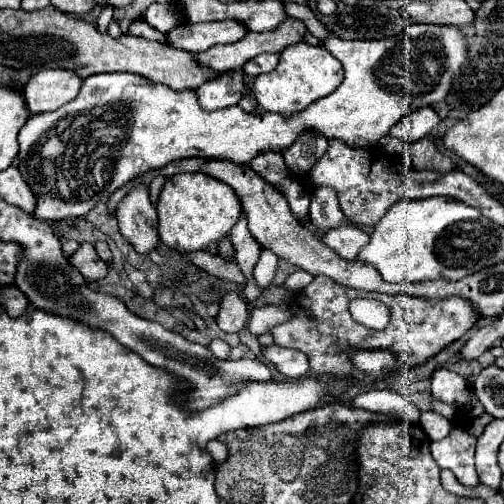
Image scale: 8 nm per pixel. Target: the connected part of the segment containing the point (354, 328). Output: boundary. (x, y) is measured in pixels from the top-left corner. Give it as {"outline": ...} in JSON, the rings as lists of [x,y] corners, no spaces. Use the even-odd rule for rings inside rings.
{"outline":[[[314,277],[310,285],[306,285],[302,291],[298,291],[290,303],[292,319],[274,327],[274,343],[288,349],[298,349],[308,355],[310,359],[310,371],[308,377],[322,377],[322,375],[334,375],[334,377],[350,377],[352,381],[362,381],[366,375],[362,371],[354,371],[354,365],[350,359],[346,359],[346,351],[390,351],[398,359],[398,365],[402,371],[418,367],[438,355],[442,349],[446,349],[452,341],[460,339],[468,329],[472,329],[482,315],[474,311],[472,303],[466,303],[462,297],[450,297],[442,301],[430,301],[430,299],[418,299],[414,295],[384,295],[384,293],[368,293],[358,291],[346,285],[338,285],[330,277]],[[368,297],[378,299],[390,307],[390,323],[382,331],[368,329],[360,323],[356,323],[348,311],[348,305],[352,299]]]}

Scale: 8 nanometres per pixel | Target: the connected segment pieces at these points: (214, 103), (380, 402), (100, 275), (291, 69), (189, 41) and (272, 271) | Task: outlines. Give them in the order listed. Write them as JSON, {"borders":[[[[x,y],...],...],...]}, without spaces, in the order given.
{"borders":[[[[230,71],[202,83],[196,89],[196,93],[198,93],[200,107],[206,111],[214,111],[214,109],[236,105],[246,89],[248,89],[248,83],[246,83],[244,71],[234,71],[234,73]]],[[[388,389],[360,393],[354,397],[352,405],[366,409],[366,411],[404,415],[406,419],[414,419],[414,423],[418,423],[418,419],[420,419],[420,411],[414,407],[414,403],[406,401],[402,395],[398,395],[396,391],[388,391]]],[[[82,243],[80,249],[70,257],[70,263],[88,279],[88,281],[98,281],[104,279],[108,273],[106,261],[102,261],[90,243]]],[[[308,43],[290,45],[280,53],[280,63],[274,71],[258,75],[252,83],[252,93],[264,111],[292,115],[308,107],[320,97],[330,95],[344,79],[340,61],[324,47],[312,47]]],[[[212,21],[212,23],[184,23],[168,33],[168,45],[190,53],[202,53],[216,43],[236,43],[244,39],[248,29],[238,21]]],[[[264,249],[260,253],[260,259],[258,259],[256,267],[254,267],[254,279],[256,279],[256,285],[260,289],[264,289],[264,287],[268,287],[272,283],[274,275],[276,275],[276,265],[278,265],[278,257]]]]}

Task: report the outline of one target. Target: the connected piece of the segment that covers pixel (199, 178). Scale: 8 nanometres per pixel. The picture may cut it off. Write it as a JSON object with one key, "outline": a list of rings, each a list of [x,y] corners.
{"outline":[[[178,173],[166,181],[158,201],[160,241],[170,249],[194,251],[224,239],[242,215],[242,201],[234,189],[206,173]]]}

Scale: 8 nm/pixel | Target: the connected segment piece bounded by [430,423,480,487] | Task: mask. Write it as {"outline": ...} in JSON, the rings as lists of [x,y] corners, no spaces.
{"outline":[[[460,423],[452,425],[452,433],[446,439],[432,441],[430,453],[438,467],[450,469],[462,485],[476,487],[480,479],[474,467],[474,447],[476,439],[466,431],[464,423]]]}

